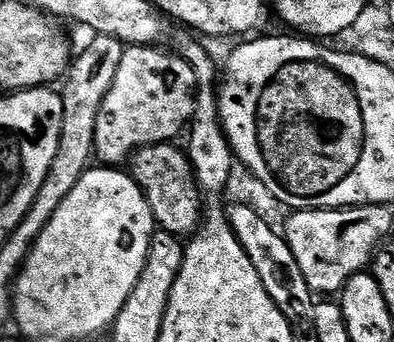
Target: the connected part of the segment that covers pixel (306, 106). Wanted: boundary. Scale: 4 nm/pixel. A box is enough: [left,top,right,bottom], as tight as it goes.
[256,58,366,162]

